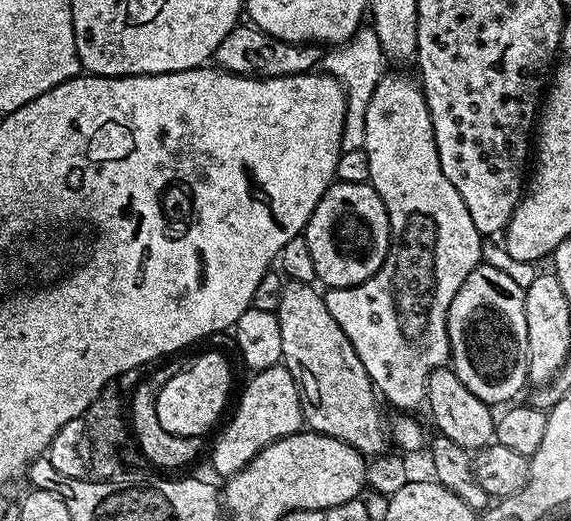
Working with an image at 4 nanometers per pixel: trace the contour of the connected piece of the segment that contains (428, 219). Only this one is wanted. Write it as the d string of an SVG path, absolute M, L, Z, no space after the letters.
M383 73L382 78L376 84L376 92L372 92L372 100L368 100L368 116L364 116L364 136L362 137L364 149L368 156L368 172L370 173L369 185L384 200L384 208L388 212L390 221L390 251L384 260L384 264L368 280L364 280L359 286L348 288L330 288L325 291L324 297L328 304L328 312L332 312L332 320L344 328L344 336L352 340L352 348L356 348L356 356L360 356L360 364L368 372L368 376L374 381L374 389L383 399L386 398L392 405L398 406L399 411L414 412L426 401L426 389L428 388L428 376L432 376L434 370L441 370L450 360L450 341L448 340L448 308L452 304L452 296L460 292L460 284L468 280L468 272L472 272L482 262L483 235L478 233L476 224L472 224L472 216L468 216L468 208L464 208L464 200L460 200L460 192L452 188L452 180L444 176L444 168L440 168L440 156L436 148L436 136L432 128L432 116L428 112L425 93L417 81L405 78L402 74Z

